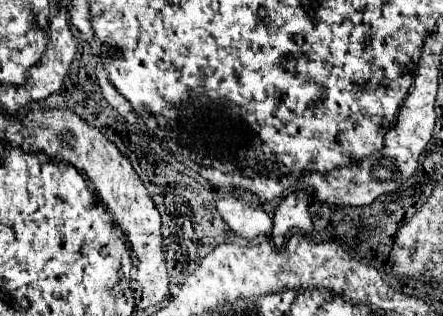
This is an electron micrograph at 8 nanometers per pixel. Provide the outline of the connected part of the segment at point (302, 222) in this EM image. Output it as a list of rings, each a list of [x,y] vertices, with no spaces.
[[[305,191],[289,193],[279,207],[273,213],[273,241],[275,247],[281,249],[287,235],[293,233],[293,229],[299,229],[301,233],[311,231],[311,217],[307,211],[309,197]]]

